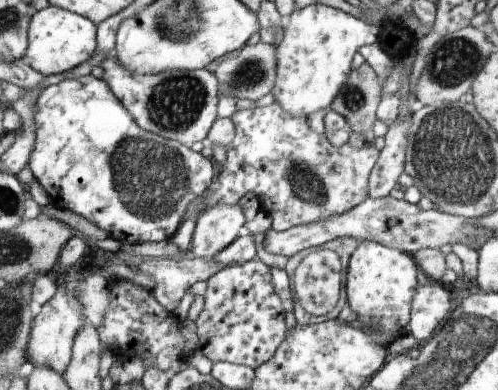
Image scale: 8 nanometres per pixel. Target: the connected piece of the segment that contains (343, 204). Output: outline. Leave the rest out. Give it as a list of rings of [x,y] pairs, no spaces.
[[[273,102],[265,107],[253,107],[238,110],[232,116],[235,124],[235,138],[231,146],[226,148],[227,160],[221,166],[221,176],[209,188],[209,194],[203,194],[189,206],[185,212],[184,220],[197,218],[205,208],[215,204],[237,204],[245,194],[255,194],[261,200],[261,208],[271,216],[271,228],[277,231],[286,231],[294,226],[313,224],[317,220],[333,218],[355,208],[363,202],[370,193],[368,178],[371,176],[373,166],[379,160],[379,150],[375,145],[365,144],[363,148],[354,148],[351,144],[333,146],[323,134],[315,134],[305,116],[293,116],[285,112],[284,107],[278,102]]]

